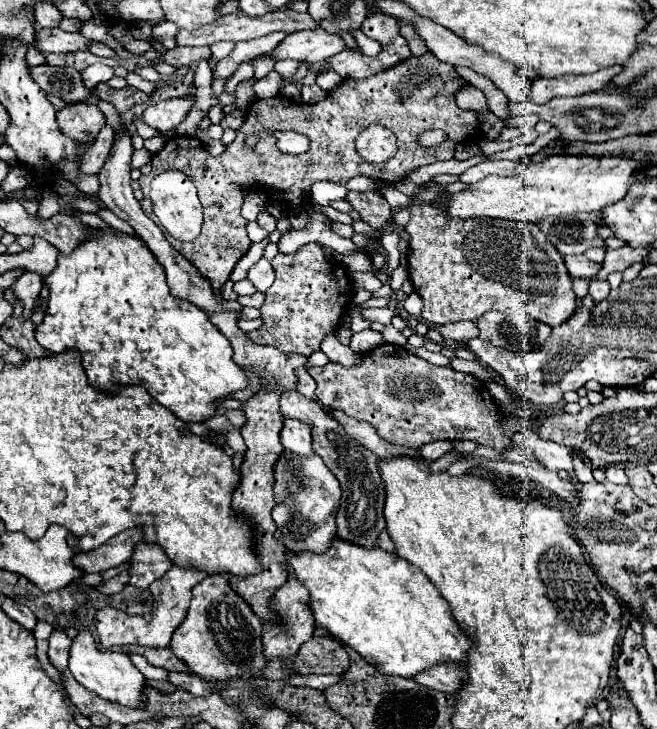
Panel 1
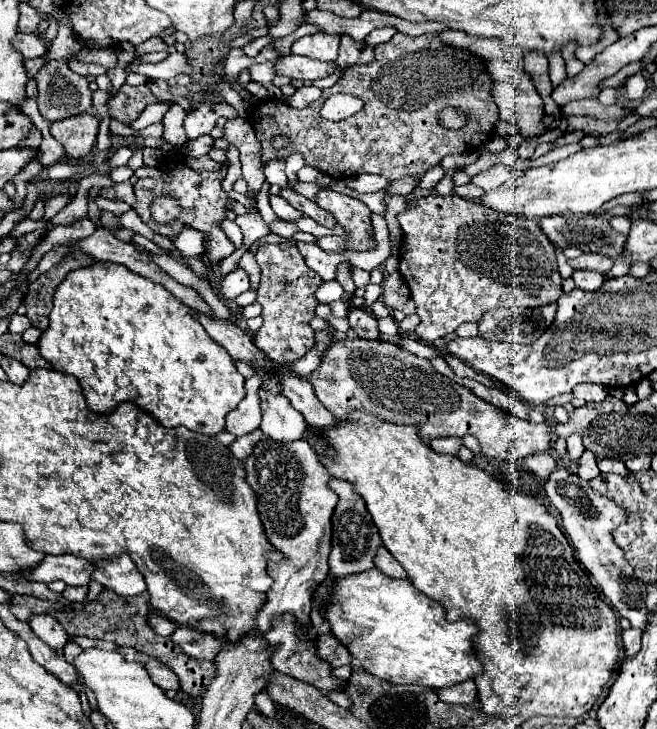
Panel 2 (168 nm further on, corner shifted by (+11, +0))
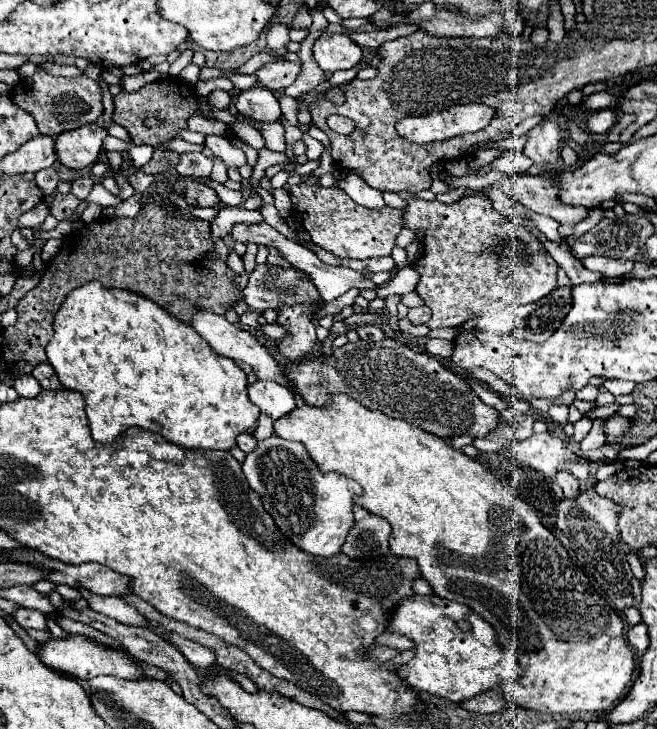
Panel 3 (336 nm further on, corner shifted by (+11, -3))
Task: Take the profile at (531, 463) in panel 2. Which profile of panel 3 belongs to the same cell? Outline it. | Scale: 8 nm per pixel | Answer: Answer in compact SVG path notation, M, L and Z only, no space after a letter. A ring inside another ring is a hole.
M559 472L555 476L555 482L563 488L563 496L565 498L577 498L579 496L579 482L569 472Z

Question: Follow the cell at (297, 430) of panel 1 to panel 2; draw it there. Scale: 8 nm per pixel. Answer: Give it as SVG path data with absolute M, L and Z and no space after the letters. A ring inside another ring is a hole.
M259 391L259 397L261 397L261 409L263 409L263 421L259 429L269 439L297 441L305 437L307 423L301 417L301 413L291 407L287 397L271 395L265 391Z

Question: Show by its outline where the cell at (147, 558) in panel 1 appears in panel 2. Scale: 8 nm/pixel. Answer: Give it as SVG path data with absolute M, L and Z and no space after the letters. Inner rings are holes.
M117 555L111 559L101 559L97 561L97 569L93 577L107 589L113 589L117 595L129 597L129 595L139 595L147 589L145 579L141 577L139 569L131 561L129 555Z

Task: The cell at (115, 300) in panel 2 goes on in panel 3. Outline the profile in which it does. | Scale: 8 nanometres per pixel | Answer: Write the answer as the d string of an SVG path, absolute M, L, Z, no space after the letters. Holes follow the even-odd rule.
M89 282L89 284L83 284L81 288L73 290L65 298L65 304L59 308L59 312L55 316L53 330L55 330L55 334L45 348L49 364L53 366L55 374L59 376L59 382L63 384L63 388L83 394L83 398L87 402L87 418L89 418L89 426L91 426L91 436L99 444L113 444L113 442L121 440L121 436L125 434L127 428L141 428L141 430L161 434L165 440L173 442L173 444L177 444L185 450L231 450L233 446L237 446L237 436L239 434L243 434L243 432L253 434L255 428L257 428L257 420L259 420L261 412L249 400L247 374L233 360L223 358L217 352L213 352L213 348L205 340L201 340L201 336L197 336L193 326L177 324L177 320L173 320L173 316L169 316L161 306L153 304L149 298L137 296L129 290L107 290L97 282Z

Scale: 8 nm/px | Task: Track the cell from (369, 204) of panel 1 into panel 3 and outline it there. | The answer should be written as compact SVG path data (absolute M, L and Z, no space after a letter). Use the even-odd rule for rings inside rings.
M291 186L291 202L293 202L293 218L295 222L309 232L311 240L323 250L339 256L339 258L375 258L389 256L396 238L403 228L403 212L395 208L369 210L353 202L339 186Z

